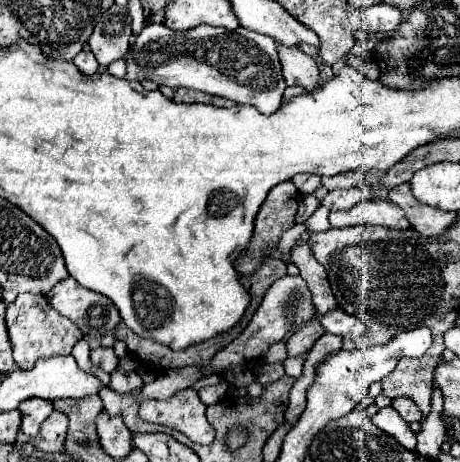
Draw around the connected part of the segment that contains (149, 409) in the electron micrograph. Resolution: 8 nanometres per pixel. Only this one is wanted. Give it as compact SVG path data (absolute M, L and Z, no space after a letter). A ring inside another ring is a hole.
M184 389L170 401L144 401L138 409L138 417L150 423L160 423L184 433L190 441L210 445L214 441L214 427L206 421L206 405L200 401L196 389Z

